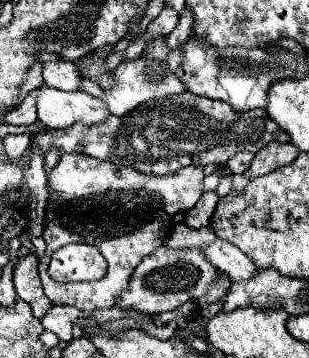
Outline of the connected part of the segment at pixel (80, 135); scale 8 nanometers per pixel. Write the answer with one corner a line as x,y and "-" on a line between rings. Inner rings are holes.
186,91
166,99
152,99
124,117
110,115
110,119
96,123
94,127
74,123
74,127
62,131
46,131
44,135
36,135
32,143
44,151
56,145
62,153
76,151
102,161
130,165
140,173
170,175
176,173
176,169
170,167
170,161
184,167
186,155
190,155
202,167
210,163
224,165
236,151
260,151
274,139
276,131
278,125
266,115
266,109
234,111
224,101
206,99
-
180,159
184,159
184,163

